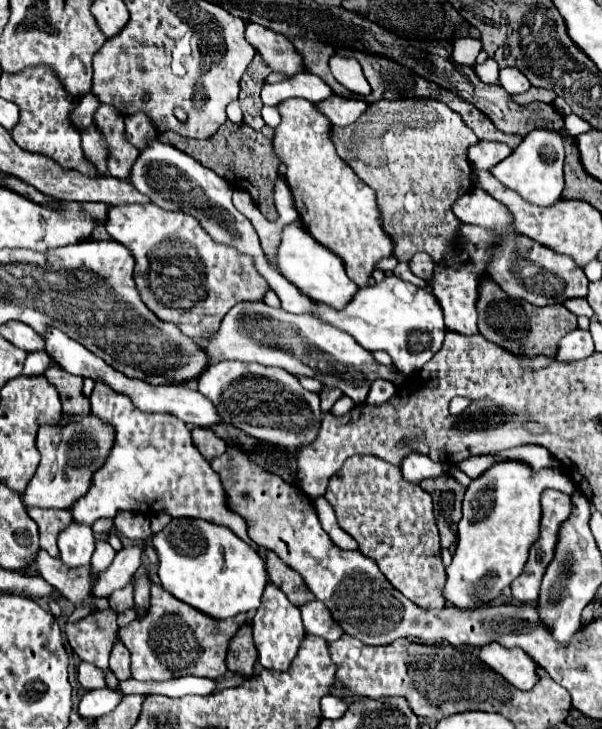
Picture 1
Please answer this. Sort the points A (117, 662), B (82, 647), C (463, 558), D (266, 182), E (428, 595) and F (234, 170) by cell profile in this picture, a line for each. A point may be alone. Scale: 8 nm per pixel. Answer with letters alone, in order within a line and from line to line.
A
B
C
D F
E

